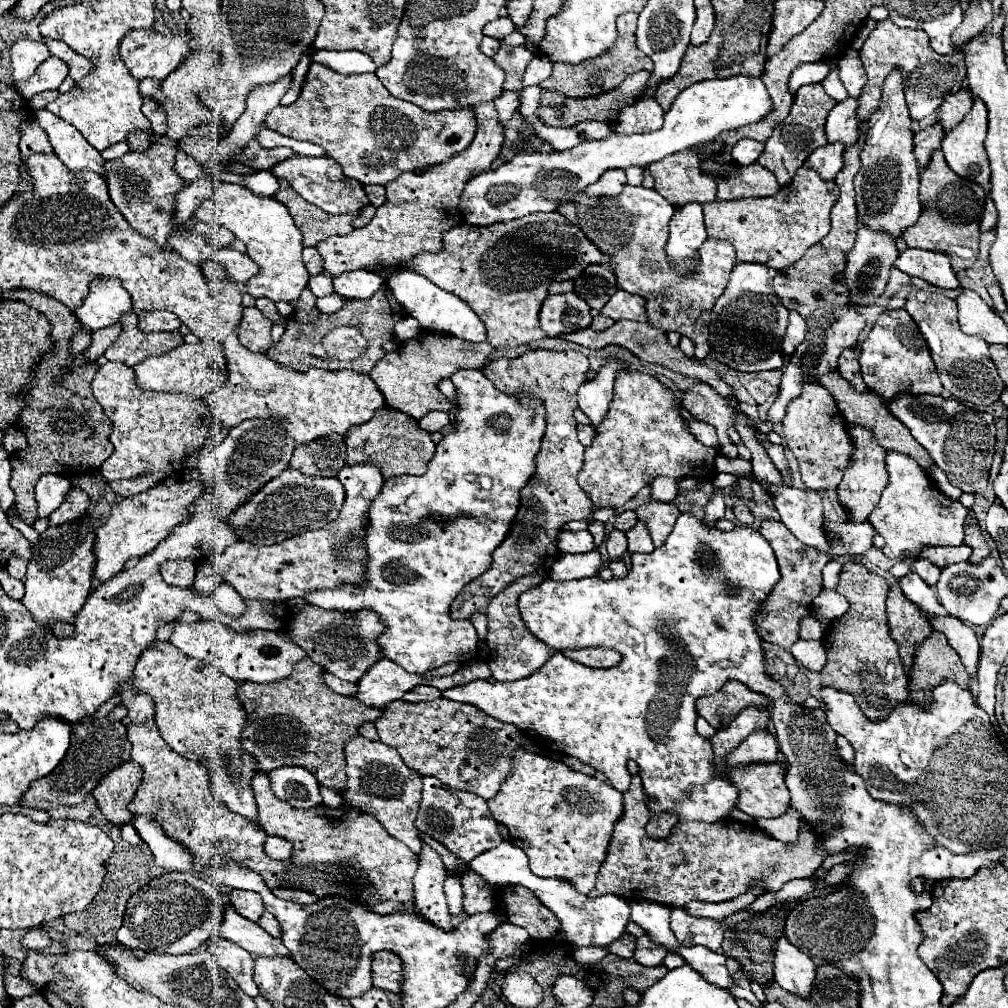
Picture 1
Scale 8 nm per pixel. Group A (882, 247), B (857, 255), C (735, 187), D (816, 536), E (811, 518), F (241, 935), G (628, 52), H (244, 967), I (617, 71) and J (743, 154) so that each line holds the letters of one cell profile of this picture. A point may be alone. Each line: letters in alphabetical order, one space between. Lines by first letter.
A B
C
D E
F
G I
H
J

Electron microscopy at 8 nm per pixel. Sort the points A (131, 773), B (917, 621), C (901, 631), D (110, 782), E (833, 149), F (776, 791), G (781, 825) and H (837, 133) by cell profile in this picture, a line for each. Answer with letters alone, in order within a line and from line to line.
A D
B C
E
F
G
H

